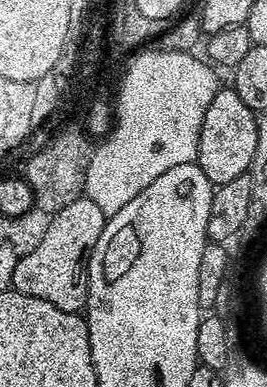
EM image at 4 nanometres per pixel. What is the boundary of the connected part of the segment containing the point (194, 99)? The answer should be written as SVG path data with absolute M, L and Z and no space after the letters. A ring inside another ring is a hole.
M164 47L149 48L128 58L115 93L112 129L104 138L105 147L87 169L84 196L99 203L106 218L123 211L163 171L196 162L203 115L207 115L219 88L214 70L200 56Z

